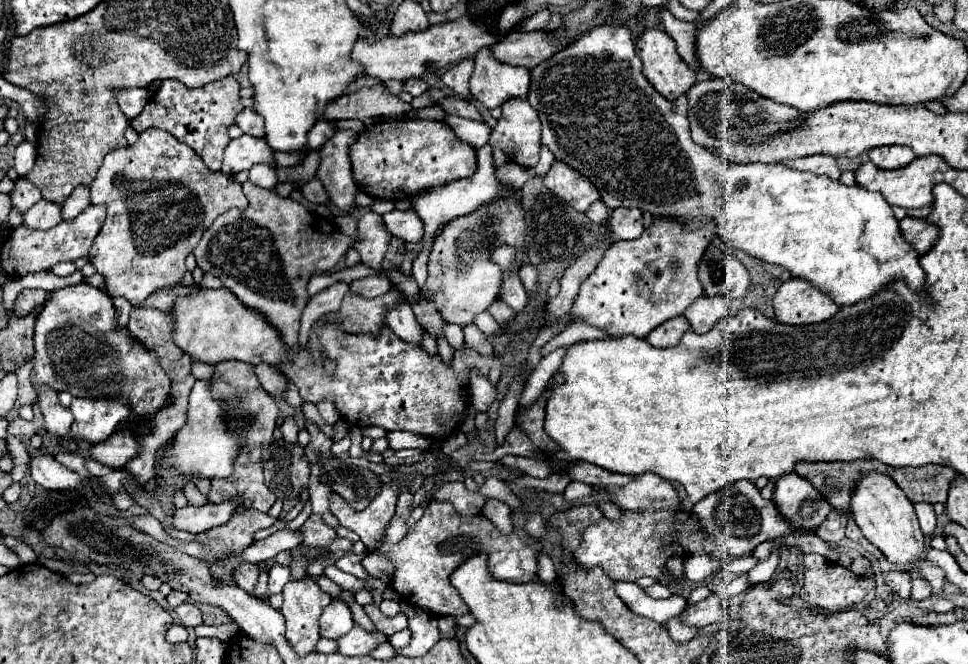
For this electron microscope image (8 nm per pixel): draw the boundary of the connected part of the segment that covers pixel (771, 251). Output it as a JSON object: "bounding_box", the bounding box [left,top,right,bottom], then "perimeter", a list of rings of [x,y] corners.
{"bounding_box":[529,24,925,306],"perimeter":[[[605,24],[599,28],[589,30],[587,34],[579,36],[577,42],[573,42],[571,46],[561,48],[557,54],[553,54],[551,58],[547,58],[545,62],[541,62],[539,66],[535,66],[531,70],[531,86],[529,86],[529,104],[537,110],[539,120],[543,124],[543,144],[553,152],[555,160],[565,162],[567,166],[571,166],[573,170],[581,172],[601,194],[601,200],[607,204],[607,208],[615,210],[619,206],[627,206],[627,208],[639,208],[641,212],[649,212],[653,218],[681,218],[681,222],[685,222],[685,226],[689,230],[695,230],[697,226],[703,226],[707,222],[713,222],[717,226],[717,236],[729,244],[731,248],[737,248],[741,252],[745,252],[747,256],[753,256],[757,260],[769,262],[769,264],[777,264],[783,266],[785,270],[789,270],[793,276],[809,280],[811,284],[815,284],[817,288],[825,290],[827,294],[833,296],[833,302],[837,302],[839,306],[849,306],[849,304],[857,304],[863,298],[871,298],[873,292],[877,292],[879,288],[883,288],[887,282],[893,280],[905,280],[913,290],[919,290],[925,296],[923,290],[923,280],[925,280],[925,272],[919,266],[919,254],[901,238],[899,234],[899,222],[893,216],[891,206],[885,202],[885,198],[877,192],[869,192],[861,186],[845,186],[839,180],[831,180],[829,176],[817,176],[813,172],[797,172],[791,170],[783,164],[761,164],[761,162],[751,162],[751,164],[735,164],[735,162],[727,162],[719,156],[715,156],[713,152],[697,146],[691,138],[691,130],[689,130],[689,120],[687,120],[687,98],[681,96],[677,98],[677,102],[667,102],[653,86],[651,82],[645,78],[643,74],[643,64],[641,60],[635,56],[635,38],[629,32],[627,26],[623,24]]]}

